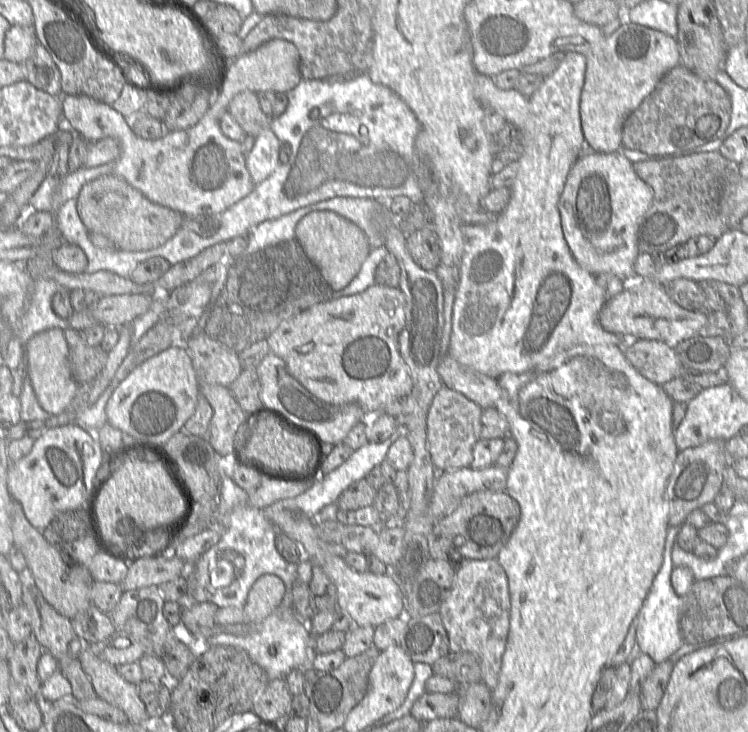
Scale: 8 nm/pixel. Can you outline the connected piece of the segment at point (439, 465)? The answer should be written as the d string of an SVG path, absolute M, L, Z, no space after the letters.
M446 386L435 395L427 413L427 439L432 462L438 472L471 467L473 448L480 440L483 409L461 393Z

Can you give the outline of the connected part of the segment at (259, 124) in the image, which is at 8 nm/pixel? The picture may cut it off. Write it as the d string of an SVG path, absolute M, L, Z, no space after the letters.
M245 90L236 94L229 103L228 112L246 134L254 137L271 128L272 118L262 111L256 92Z

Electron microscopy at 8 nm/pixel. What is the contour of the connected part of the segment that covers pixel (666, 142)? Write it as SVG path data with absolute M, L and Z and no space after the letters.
M679 64L661 78L653 92L626 118L622 147L648 155L673 155L689 151L722 136L730 123L731 110L730 97L716 80L703 79Z

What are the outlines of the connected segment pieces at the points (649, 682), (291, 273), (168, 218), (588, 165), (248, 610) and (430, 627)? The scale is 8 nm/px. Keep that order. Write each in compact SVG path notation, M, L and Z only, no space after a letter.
M670 660L655 665L640 692L643 710L656 710L658 708L667 688L674 665Z
M296 239L281 241L251 254L241 254L229 262L229 270L223 289L213 308L209 303L202 316L199 330L213 340L240 353L252 344L267 339L283 321L313 305L332 299L334 293L335 291L323 278L319 269L308 258Z
M114 173L86 183L76 200L78 214L87 230L103 234L120 250L146 251L157 248L171 239L182 225L183 214L152 202Z
M621 149L614 153L584 152L572 166L558 203L563 235L579 266L594 276L611 273L623 281L634 280L633 266L639 255L637 229L652 200L651 188L638 177Z
M273 574L261 575L251 586L247 600L242 607L219 607L215 623L257 624L268 617L282 602L285 584Z
M439 612L406 618L407 626L400 646L414 663L432 665L450 652L449 639Z

